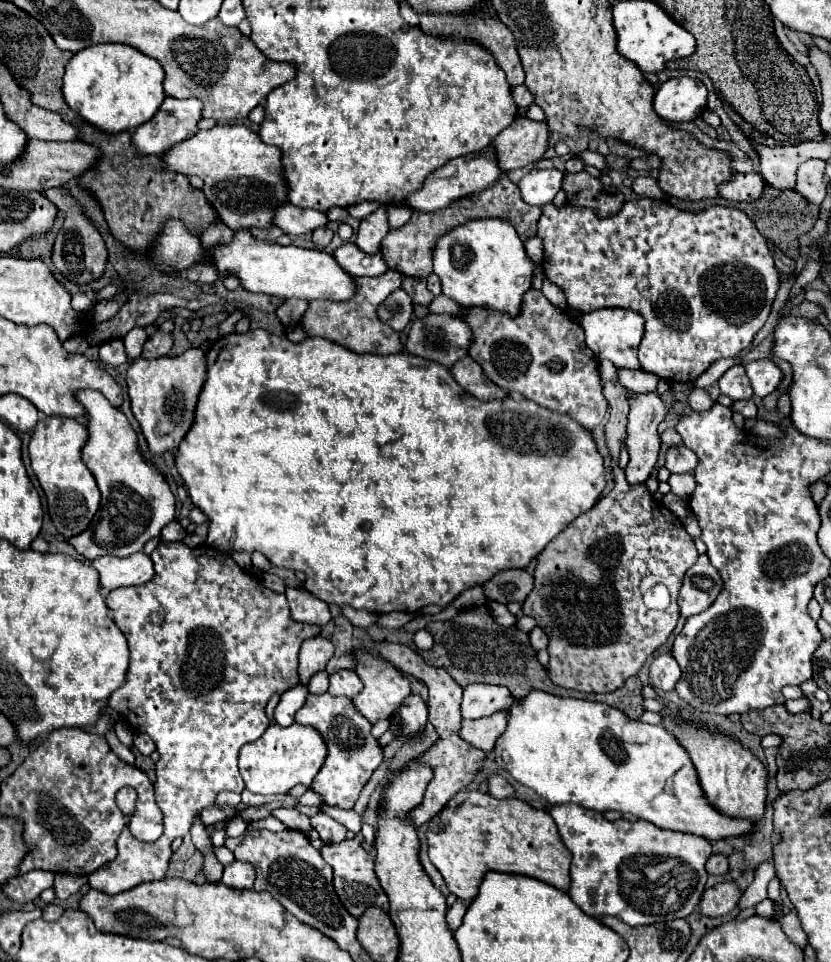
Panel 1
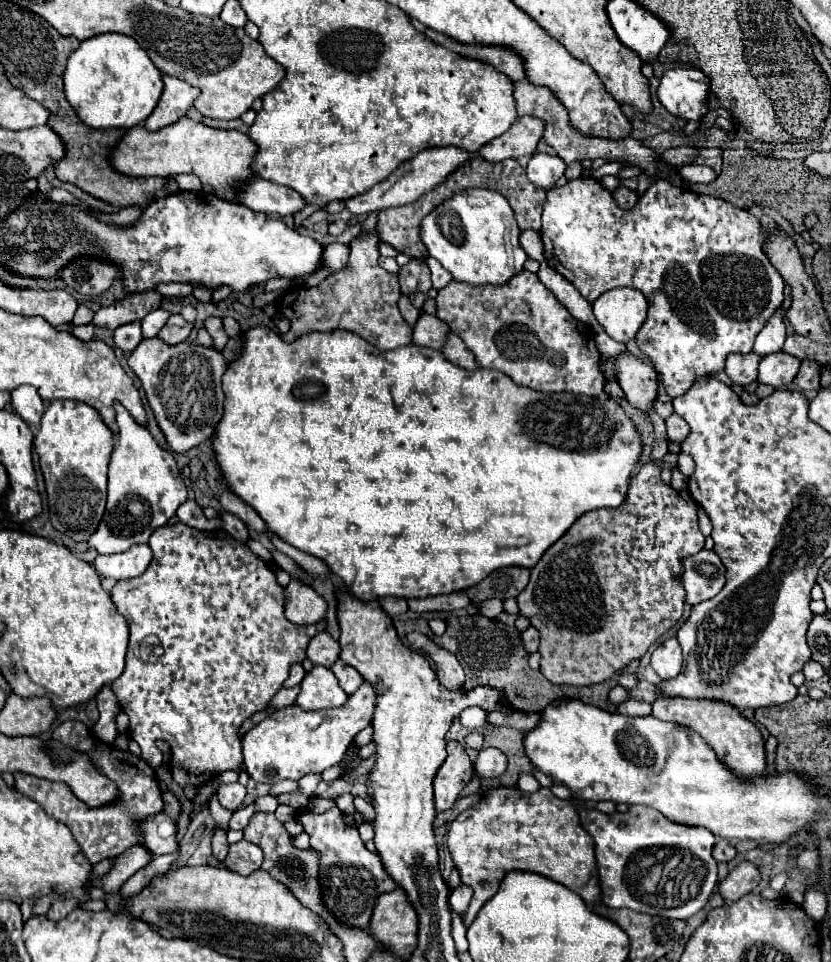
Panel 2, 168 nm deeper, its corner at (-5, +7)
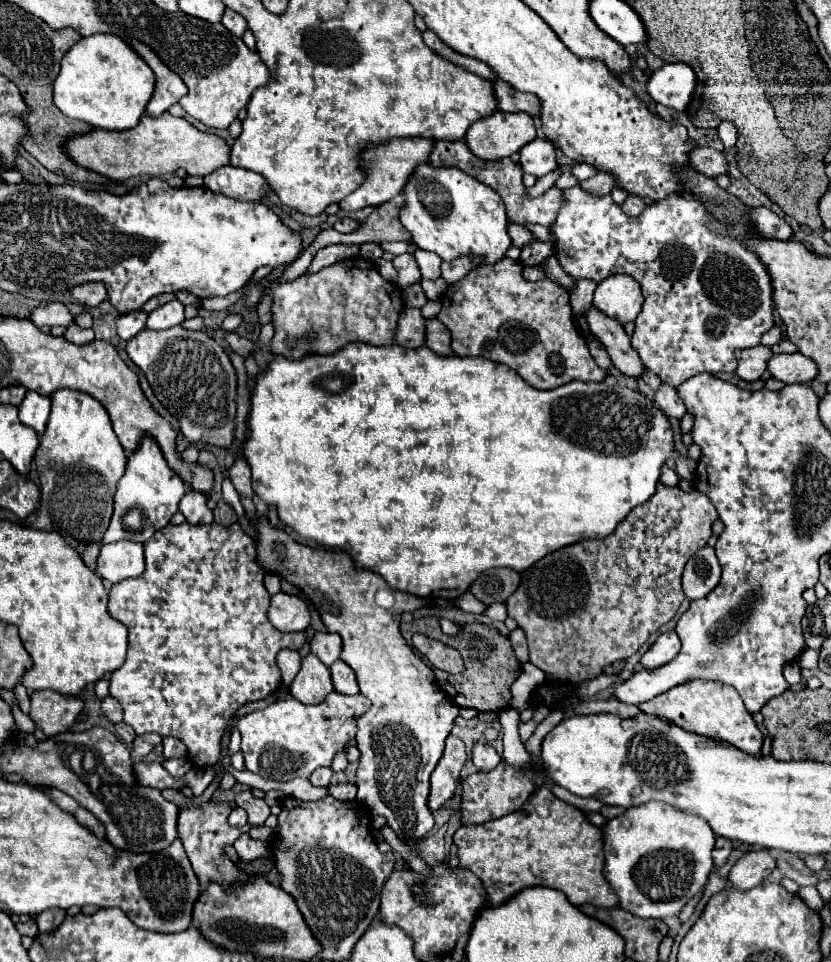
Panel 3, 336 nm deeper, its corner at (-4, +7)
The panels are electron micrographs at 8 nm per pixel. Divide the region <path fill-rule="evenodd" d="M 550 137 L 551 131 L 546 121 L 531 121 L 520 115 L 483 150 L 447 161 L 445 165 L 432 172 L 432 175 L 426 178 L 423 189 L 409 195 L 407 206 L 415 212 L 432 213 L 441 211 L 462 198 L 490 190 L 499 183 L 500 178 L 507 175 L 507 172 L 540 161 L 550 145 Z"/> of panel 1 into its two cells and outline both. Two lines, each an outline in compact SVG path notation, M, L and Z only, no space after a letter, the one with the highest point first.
M520 115L507 129L502 130L491 144L497 152L498 164L506 172L533 165L542 159L550 145L551 131L546 121L531 121Z
M489 144L477 153L463 155L447 161L445 165L432 172L432 175L426 178L423 189L409 195L407 206L410 206L415 212L441 211L462 198L469 198L472 195L479 195L482 191L490 190L492 186L499 183L500 178L506 175L507 172L502 170L498 164L494 146Z

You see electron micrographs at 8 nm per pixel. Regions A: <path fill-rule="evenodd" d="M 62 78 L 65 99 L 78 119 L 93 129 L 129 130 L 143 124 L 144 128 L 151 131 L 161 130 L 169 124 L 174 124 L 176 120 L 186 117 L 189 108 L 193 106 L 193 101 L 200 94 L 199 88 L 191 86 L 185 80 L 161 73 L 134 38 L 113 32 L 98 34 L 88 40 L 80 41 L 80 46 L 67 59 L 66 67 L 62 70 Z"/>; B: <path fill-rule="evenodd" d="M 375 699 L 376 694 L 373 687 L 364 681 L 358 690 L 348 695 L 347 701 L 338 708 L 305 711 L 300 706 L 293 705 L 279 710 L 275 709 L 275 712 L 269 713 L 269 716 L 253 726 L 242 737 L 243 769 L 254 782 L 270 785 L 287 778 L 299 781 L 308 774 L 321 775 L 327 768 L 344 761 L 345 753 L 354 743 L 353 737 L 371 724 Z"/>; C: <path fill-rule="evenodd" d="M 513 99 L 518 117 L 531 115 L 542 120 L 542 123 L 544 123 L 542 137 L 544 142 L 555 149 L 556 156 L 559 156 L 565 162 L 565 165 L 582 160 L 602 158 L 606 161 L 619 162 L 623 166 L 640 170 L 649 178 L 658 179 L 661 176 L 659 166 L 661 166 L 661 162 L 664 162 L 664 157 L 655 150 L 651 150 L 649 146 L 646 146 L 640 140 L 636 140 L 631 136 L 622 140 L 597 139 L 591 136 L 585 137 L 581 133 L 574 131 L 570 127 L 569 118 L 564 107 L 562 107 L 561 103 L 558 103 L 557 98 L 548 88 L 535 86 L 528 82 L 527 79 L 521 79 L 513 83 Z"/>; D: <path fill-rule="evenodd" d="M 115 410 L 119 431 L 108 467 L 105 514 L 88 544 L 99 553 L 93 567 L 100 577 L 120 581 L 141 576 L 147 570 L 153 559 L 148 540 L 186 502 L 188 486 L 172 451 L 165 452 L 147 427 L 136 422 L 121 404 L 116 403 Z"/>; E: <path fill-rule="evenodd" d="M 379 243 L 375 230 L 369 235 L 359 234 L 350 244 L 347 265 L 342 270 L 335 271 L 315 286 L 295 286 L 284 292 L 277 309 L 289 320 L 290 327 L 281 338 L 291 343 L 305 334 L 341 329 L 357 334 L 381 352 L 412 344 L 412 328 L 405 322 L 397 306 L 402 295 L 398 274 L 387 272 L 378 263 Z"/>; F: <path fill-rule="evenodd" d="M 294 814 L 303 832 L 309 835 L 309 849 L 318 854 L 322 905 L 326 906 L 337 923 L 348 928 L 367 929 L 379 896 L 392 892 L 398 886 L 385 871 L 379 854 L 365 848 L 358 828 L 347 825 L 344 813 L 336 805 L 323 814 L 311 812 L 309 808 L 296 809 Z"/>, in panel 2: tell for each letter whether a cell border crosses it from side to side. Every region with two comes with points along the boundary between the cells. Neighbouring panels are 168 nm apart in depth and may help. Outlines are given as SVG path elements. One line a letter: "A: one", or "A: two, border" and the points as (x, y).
A: two, border (162, 73), (162, 92), (154, 108), (143, 123)
B: one
C: one
D: two, border (147, 543), (136, 543), (123, 551), (99, 555)
E: one
F: one

